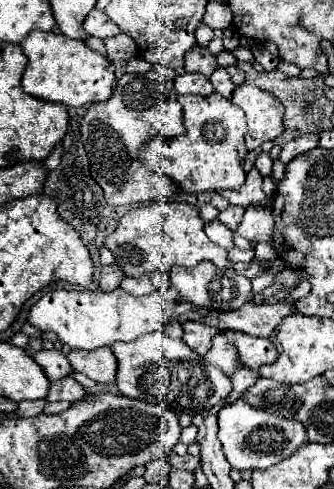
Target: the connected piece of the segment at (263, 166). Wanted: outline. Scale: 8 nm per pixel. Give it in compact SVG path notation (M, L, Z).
M261 152L259 156L257 156L257 162L255 162L255 168L263 174L263 176L269 176L271 174L271 164L273 164L273 160L271 160L271 156L267 154L267 152Z

